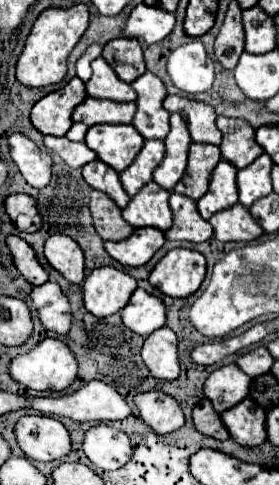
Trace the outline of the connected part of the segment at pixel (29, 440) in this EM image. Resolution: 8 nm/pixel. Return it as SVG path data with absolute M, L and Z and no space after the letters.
M30 415L16 423L16 439L26 457L36 461L56 461L70 453L68 429L54 417Z

